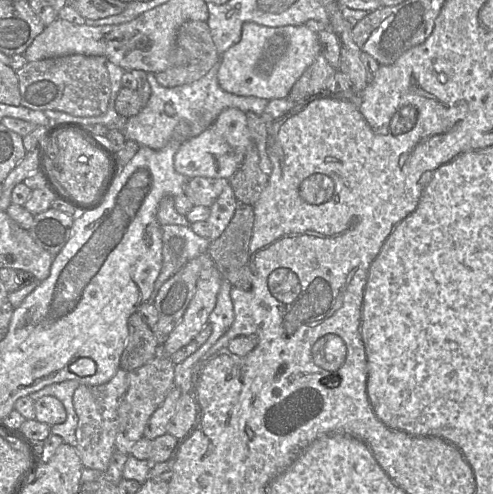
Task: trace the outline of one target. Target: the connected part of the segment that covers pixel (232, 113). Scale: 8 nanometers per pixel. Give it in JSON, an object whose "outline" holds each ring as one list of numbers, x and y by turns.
{"outline":[[227,108,204,132,182,143,174,157,174,168,189,179,197,176,230,179,242,165,249,146,250,132,245,113,237,108]]}

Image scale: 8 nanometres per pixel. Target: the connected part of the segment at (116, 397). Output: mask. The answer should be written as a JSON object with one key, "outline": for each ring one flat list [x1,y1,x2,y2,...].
{"outline":[[120,368,107,383,97,386,80,384,74,391,73,405,78,417,76,449,84,468,106,472,109,467,118,432,118,408,128,388,129,372]]}

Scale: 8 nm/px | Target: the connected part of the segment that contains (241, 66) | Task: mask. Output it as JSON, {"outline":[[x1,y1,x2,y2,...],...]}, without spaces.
{"outline":[[246,22,240,42,220,57,218,82,224,91,238,96,283,99,319,53,318,33,306,25,267,27]]}

